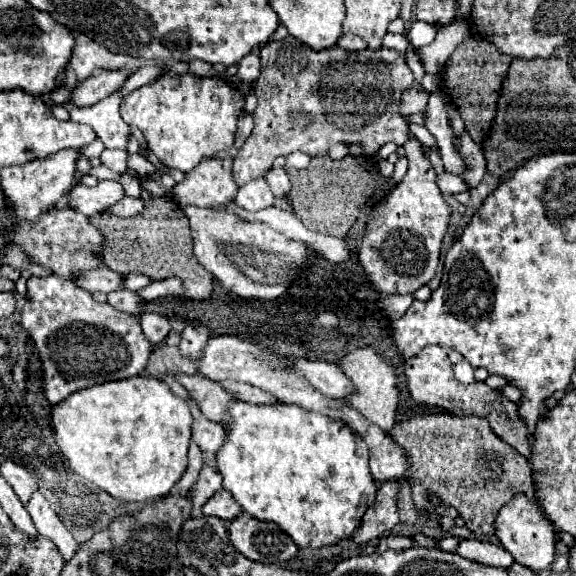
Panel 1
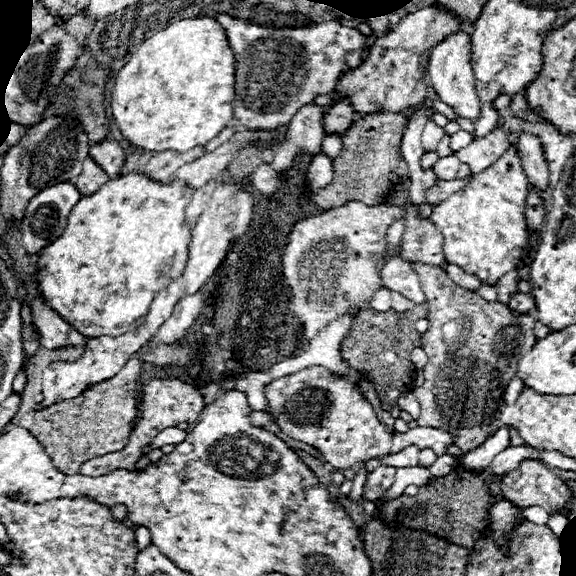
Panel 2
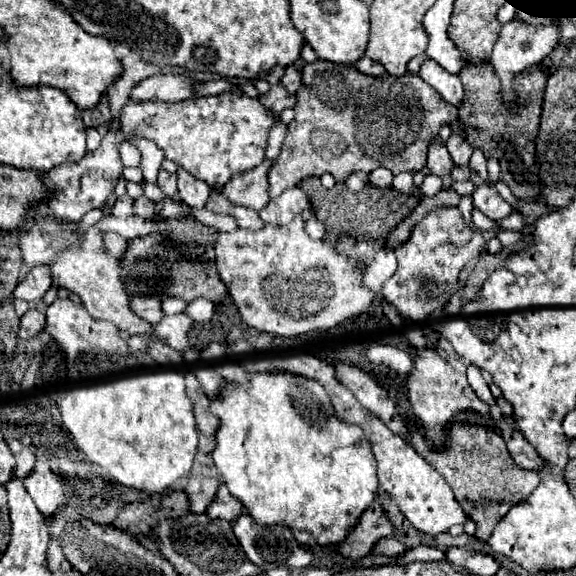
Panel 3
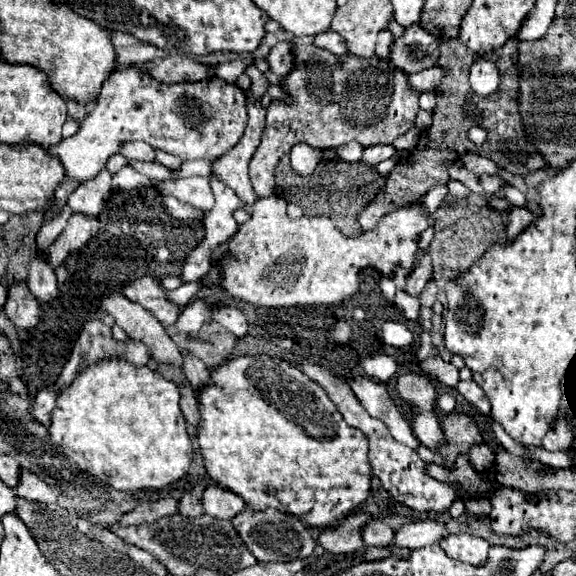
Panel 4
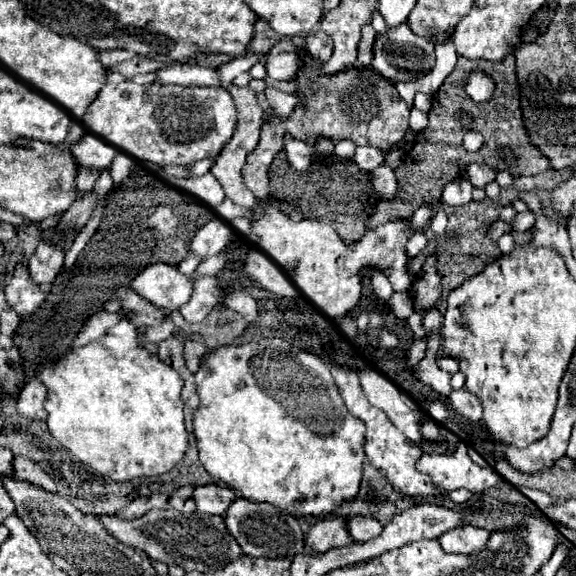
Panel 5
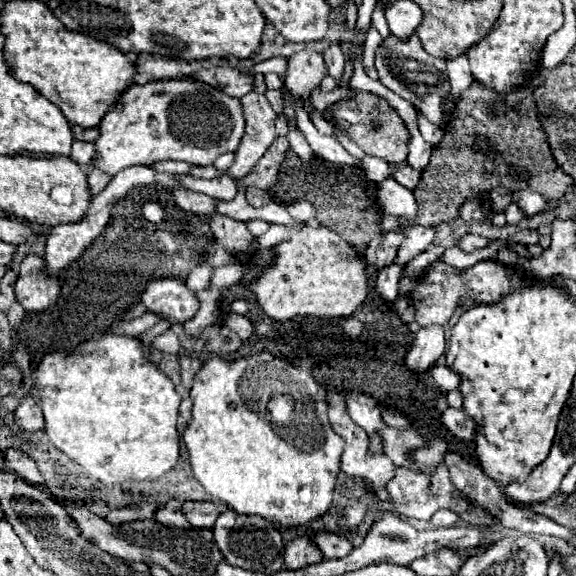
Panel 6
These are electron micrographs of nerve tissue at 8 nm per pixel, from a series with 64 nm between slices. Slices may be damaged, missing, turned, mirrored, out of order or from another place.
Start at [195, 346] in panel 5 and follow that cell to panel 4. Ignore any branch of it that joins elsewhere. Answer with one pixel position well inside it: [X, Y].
[198, 374]

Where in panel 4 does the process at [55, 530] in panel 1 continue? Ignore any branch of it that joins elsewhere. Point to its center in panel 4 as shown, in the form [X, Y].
[32, 487]

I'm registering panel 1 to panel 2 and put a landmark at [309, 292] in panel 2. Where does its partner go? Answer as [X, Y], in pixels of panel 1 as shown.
[294, 273]

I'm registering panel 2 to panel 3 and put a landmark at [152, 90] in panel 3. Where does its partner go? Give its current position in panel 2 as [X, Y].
[536, 170]

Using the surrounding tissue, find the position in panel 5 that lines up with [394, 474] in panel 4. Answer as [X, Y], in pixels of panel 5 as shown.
[392, 466]

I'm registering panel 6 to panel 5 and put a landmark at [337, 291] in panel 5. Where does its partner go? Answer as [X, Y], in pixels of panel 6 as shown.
[344, 289]

